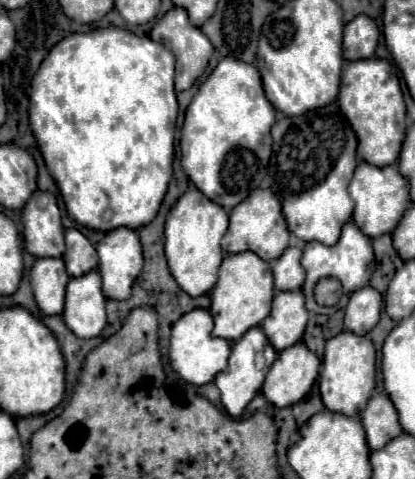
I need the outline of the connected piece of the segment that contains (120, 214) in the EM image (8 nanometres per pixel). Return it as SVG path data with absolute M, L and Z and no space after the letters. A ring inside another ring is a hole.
M105 27L105 29L95 29L89 33L71 33L63 37L43 59L39 71L33 75L31 81L31 103L29 103L29 125L31 131L37 139L37 145L41 149L41 155L47 163L47 169L51 177L55 179L61 197L65 201L67 213L71 219L75 219L79 225L85 225L87 229L93 231L111 231L117 227L129 227L129 229L139 229L147 223L153 221L153 217L159 211L159 205L165 197L167 185L173 175L173 143L175 143L175 121L179 111L177 97L175 97L175 87L173 87L173 77L175 77L175 55L161 43L155 43L149 37L139 37L133 31L121 29L121 27Z

